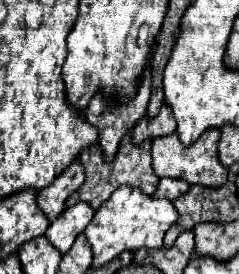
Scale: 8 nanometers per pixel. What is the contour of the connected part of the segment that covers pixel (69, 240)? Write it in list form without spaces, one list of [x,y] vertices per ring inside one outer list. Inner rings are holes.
[[[77,202],[75,206],[67,208],[63,212],[63,216],[59,216],[59,220],[51,222],[47,232],[45,232],[45,238],[61,252],[69,252],[75,238],[87,228],[87,224],[91,222],[93,218],[93,210],[89,208],[89,204],[83,204],[83,202]]]

